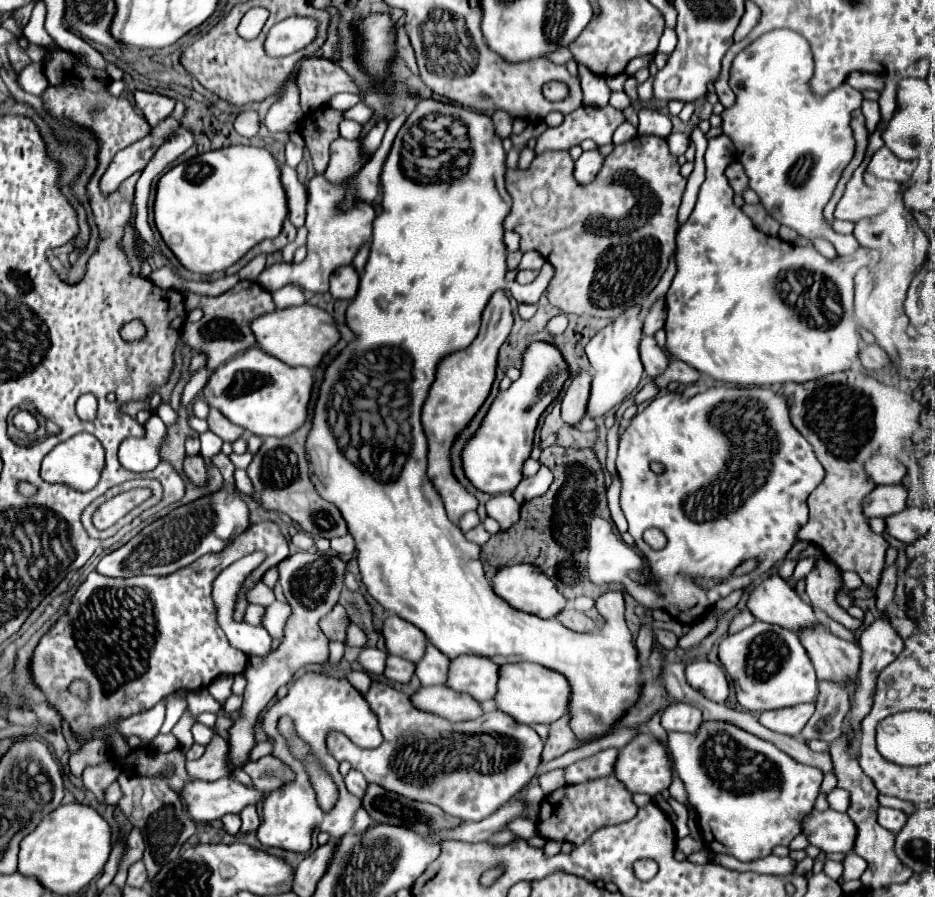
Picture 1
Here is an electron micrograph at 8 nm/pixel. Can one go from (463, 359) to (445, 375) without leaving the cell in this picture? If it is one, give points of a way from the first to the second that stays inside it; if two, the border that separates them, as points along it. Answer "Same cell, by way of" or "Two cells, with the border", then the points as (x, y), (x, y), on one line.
Same cell, by way of (451, 363)

